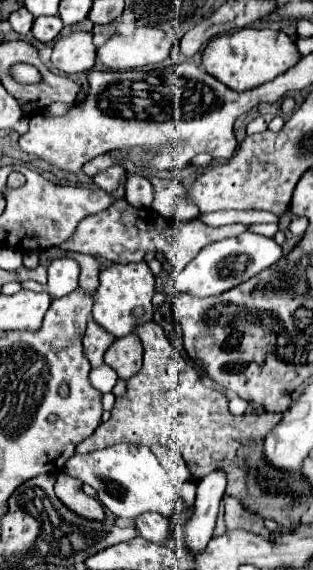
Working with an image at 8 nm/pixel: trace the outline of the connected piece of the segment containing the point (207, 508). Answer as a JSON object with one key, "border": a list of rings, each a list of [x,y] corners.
{"border":[[[221,469],[209,473],[209,477],[199,481],[197,499],[193,505],[193,517],[185,525],[173,529],[171,541],[177,547],[185,547],[193,553],[205,549],[205,545],[213,537],[215,517],[219,511],[219,501],[225,493],[225,483],[227,483],[227,475]]]}

